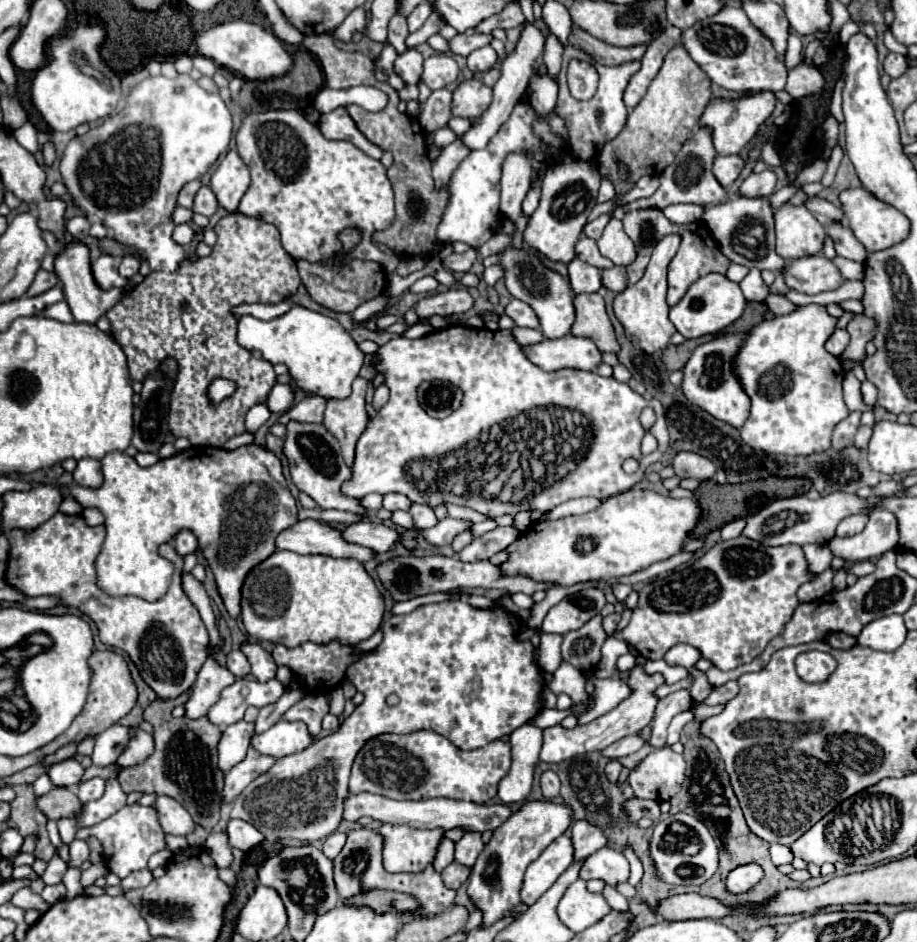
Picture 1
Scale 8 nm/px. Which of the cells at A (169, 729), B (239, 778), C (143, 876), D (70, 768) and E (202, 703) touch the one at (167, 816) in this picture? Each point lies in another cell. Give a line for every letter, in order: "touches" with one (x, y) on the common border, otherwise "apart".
A: touches (181, 805)
B: apart
C: apart
D: apart
E: apart

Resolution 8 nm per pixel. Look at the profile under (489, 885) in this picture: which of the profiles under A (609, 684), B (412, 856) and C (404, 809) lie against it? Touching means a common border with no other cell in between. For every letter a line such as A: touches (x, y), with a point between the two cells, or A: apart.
A: apart
B: apart
C: touches (502, 823)

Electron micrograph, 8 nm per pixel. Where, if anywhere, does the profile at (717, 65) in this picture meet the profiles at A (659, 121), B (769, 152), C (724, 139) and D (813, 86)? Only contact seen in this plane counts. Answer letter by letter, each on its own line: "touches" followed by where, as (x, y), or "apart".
A: touches (696, 63)
B: apart
C: touches (764, 89)
D: touches (786, 79)

